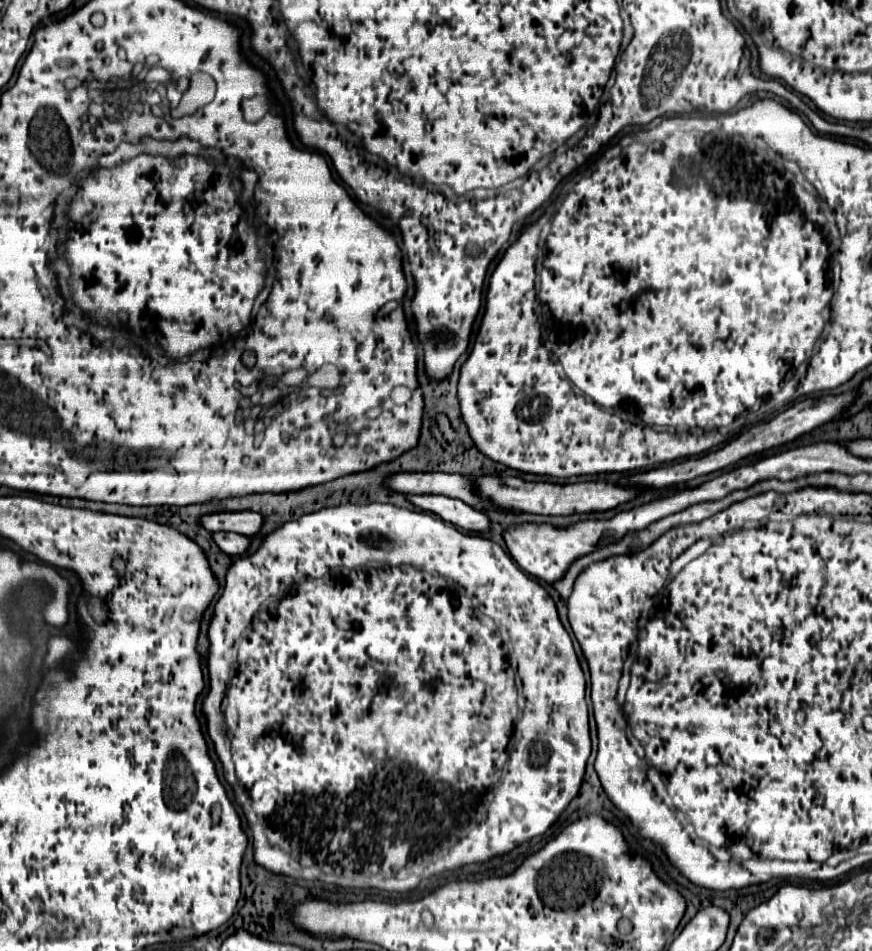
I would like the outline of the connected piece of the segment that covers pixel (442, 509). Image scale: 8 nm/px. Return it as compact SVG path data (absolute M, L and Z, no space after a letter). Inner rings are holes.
M406 494L406 500L414 504L420 510L434 512L442 520L456 524L464 530L474 530L474 532L484 532L488 530L490 520L486 518L484 512L456 500L456 498L444 498L440 494Z

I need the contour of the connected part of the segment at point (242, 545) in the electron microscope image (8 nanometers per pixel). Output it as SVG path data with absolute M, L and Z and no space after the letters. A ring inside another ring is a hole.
M214 532L212 540L216 542L216 546L222 552L226 552L230 556L244 554L244 550L248 548L248 538L242 534L236 534L236 532Z

